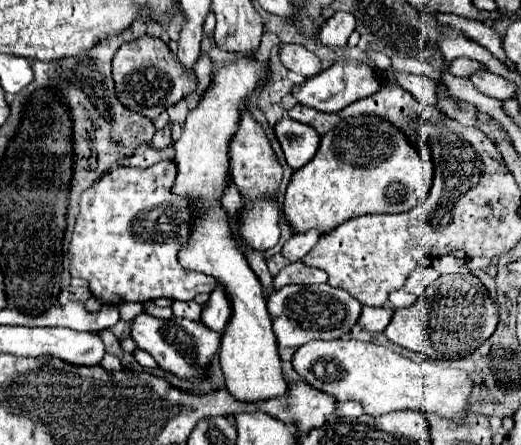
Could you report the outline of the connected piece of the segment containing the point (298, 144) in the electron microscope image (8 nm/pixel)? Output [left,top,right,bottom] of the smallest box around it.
[275,119,319,171]

